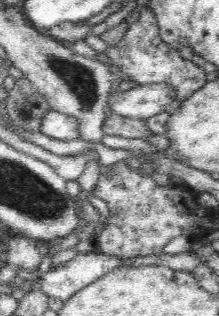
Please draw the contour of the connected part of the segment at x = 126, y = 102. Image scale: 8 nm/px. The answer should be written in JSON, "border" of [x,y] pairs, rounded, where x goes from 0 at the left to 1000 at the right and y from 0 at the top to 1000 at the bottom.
{"border":[[[749,263],[635,269],[598,285],[571,285],[571,291],[534,285],[534,297],[507,297],[489,316],[493,361],[553,364],[566,373],[671,377],[744,354],[753,335],[804,310],[808,294],[799,294],[790,272]]]}

